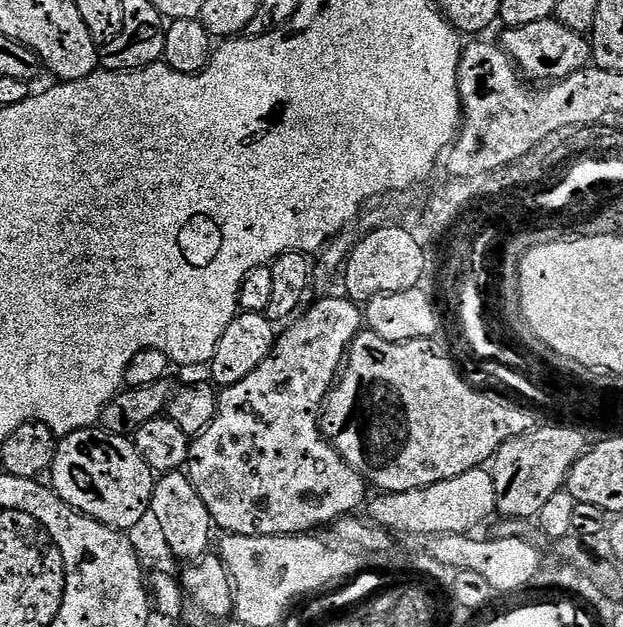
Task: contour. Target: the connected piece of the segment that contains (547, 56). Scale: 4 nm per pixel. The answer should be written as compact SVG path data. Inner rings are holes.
M542 17L513 25L513 30L504 34L502 49L529 79L541 78L541 83L551 84L589 65L590 42L581 31L563 26L555 17Z

